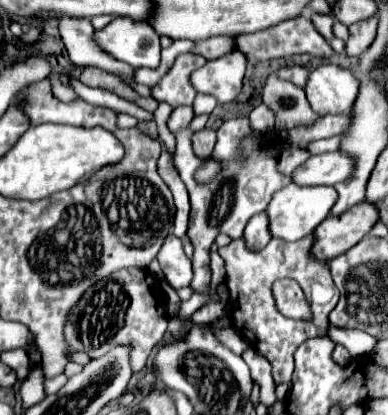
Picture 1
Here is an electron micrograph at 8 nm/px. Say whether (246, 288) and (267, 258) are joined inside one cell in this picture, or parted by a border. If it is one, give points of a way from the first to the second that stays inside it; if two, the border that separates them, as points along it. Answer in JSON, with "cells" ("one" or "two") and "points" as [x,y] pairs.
{"cells":"one","points":[[261,275]]}

